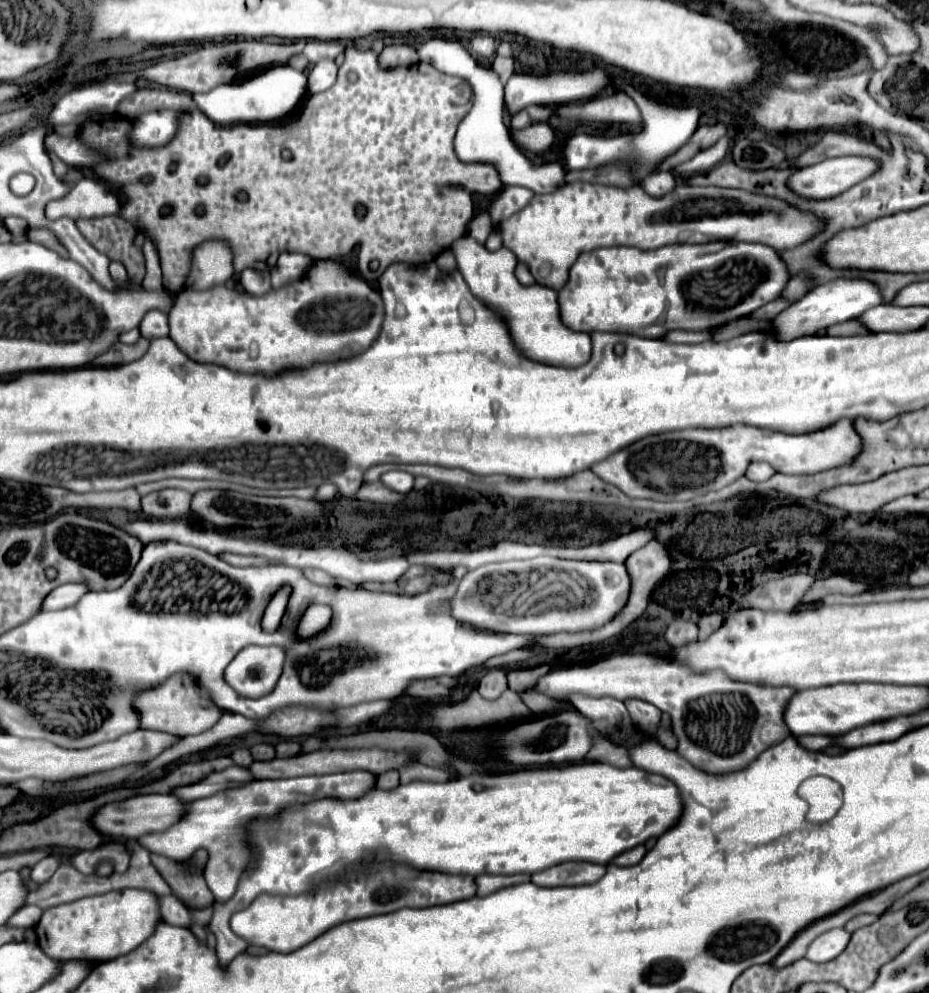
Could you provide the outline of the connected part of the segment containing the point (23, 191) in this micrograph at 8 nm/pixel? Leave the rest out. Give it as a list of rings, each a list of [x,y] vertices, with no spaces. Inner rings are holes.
[[[22,173],[17,176],[13,176],[11,178],[11,182],[9,182],[9,188],[11,188],[11,192],[15,192],[17,196],[27,196],[31,190],[33,190],[35,186],[35,178],[27,173]]]

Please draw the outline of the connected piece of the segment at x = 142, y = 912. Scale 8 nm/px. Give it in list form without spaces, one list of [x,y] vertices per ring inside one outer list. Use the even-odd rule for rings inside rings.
[[[127,888],[123,892],[107,892],[101,896],[89,896],[89,898],[77,900],[77,902],[47,908],[43,912],[39,924],[35,926],[35,934],[37,934],[39,948],[51,958],[57,958],[57,960],[77,958],[77,960],[105,962],[105,960],[113,960],[113,958],[119,958],[119,956],[135,950],[141,942],[145,942],[153,934],[159,920],[161,920],[161,916],[159,916],[157,896],[147,890]]]

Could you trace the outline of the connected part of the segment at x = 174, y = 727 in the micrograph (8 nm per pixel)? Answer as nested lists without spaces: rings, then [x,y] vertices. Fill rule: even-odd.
[[[175,674],[167,678],[163,684],[157,684],[153,688],[147,688],[135,696],[135,712],[141,718],[143,730],[159,730],[167,734],[175,734],[179,738],[189,734],[201,734],[215,726],[219,718],[223,716],[223,710],[219,710],[213,700],[209,708],[209,692],[199,688],[199,682],[191,674]]]

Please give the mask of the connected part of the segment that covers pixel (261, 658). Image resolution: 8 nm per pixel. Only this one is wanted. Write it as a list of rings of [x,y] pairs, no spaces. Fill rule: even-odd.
[[[247,646],[225,670],[225,680],[243,696],[259,698],[275,688],[283,672],[283,646]]]

